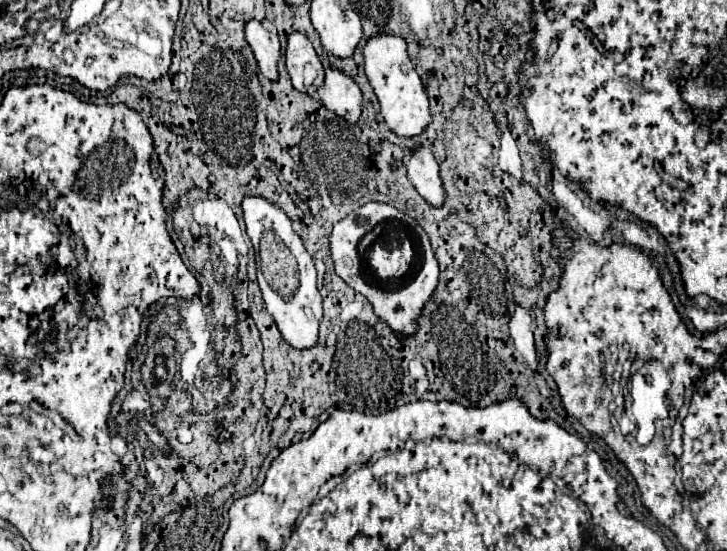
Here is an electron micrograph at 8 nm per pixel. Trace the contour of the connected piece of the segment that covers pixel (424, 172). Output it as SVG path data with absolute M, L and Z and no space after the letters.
M418 148L408 160L408 178L418 190L418 194L432 206L440 208L444 204L446 192L440 178L440 166L428 148Z

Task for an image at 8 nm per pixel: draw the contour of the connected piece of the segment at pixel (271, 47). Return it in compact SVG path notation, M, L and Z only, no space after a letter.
M250 20L246 24L246 40L254 50L260 72L268 80L278 80L278 60L280 60L280 40L278 40L278 36L268 32L260 22Z

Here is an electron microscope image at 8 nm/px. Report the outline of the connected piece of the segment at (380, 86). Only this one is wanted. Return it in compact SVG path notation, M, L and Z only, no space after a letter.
M388 34L370 38L364 48L364 68L366 68L366 76L368 76L376 96L380 100L382 116L384 116L388 128L402 138L414 138L414 136L422 134L424 128L432 122L430 100L428 100L426 88L422 84L420 76L416 74L410 58L408 58L404 38L388 36Z

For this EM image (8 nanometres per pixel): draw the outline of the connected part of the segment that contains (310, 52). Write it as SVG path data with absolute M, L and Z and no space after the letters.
M294 32L288 36L286 48L286 68L292 78L292 86L304 94L316 94L316 90L324 84L324 68L312 42Z

